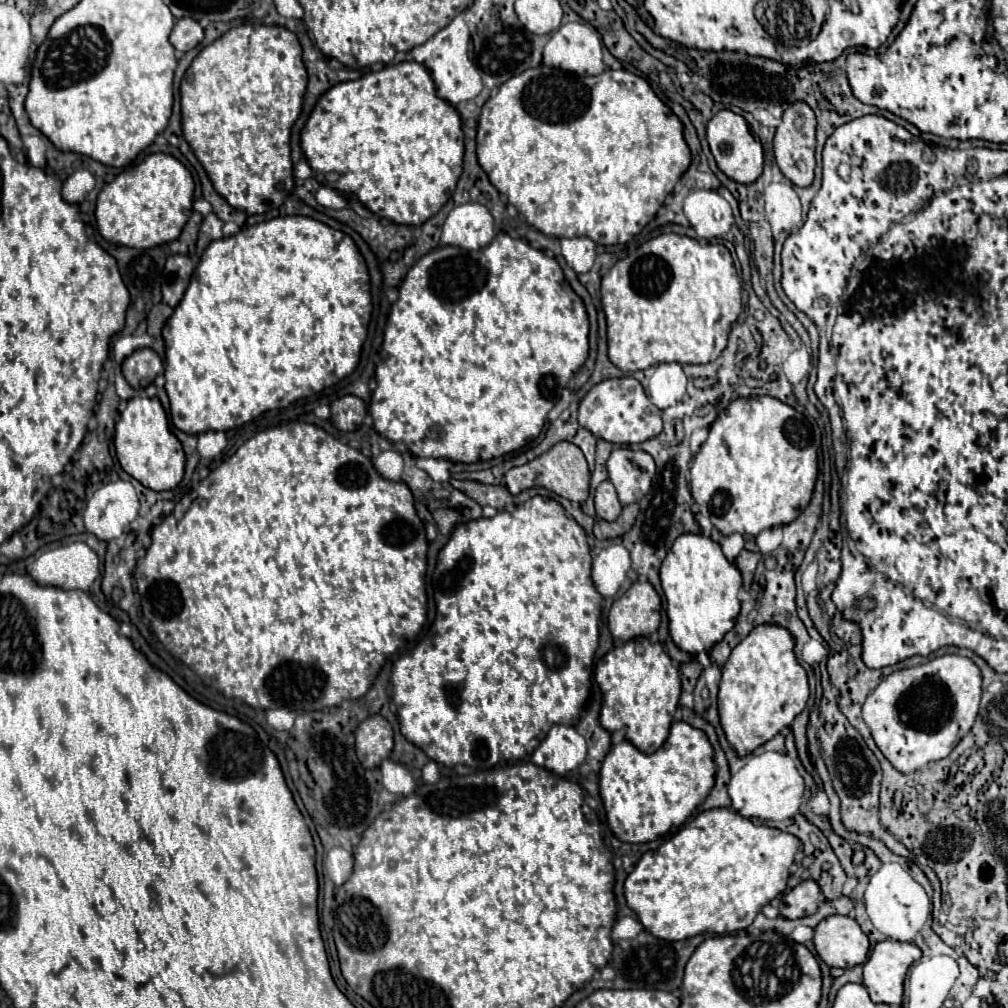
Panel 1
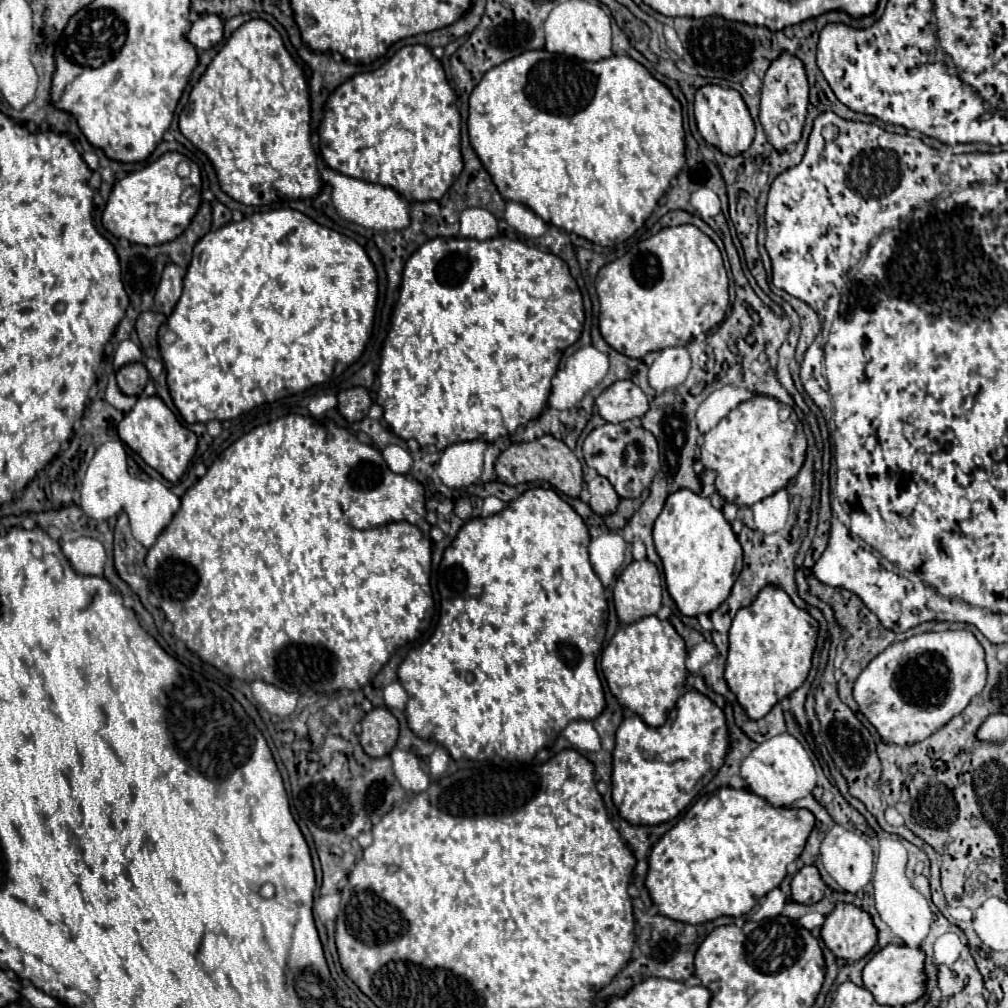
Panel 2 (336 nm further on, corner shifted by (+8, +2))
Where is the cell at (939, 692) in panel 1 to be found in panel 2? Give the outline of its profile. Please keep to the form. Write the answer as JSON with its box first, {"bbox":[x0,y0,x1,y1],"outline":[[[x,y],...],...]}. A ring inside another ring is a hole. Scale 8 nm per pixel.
{"bbox":[853,631,985,745],"outline":[[[971,631],[921,633],[889,645],[857,677],[853,699],[885,743],[915,745],[957,717],[985,687],[985,653]]]}

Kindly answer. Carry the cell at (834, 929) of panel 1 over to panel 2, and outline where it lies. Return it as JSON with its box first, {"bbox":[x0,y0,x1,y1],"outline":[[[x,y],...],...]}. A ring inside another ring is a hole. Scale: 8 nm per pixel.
{"bbox":[821,903,877,961],"outline":[[[837,903],[825,917],[821,939],[835,957],[859,961],[875,947],[877,929],[863,909],[851,903]]]}

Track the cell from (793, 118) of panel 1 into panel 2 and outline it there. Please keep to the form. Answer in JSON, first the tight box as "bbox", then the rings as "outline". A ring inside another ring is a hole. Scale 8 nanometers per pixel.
{"bbox":[759,53,809,153],"outline":[[[783,53],[777,61],[773,61],[773,65],[767,69],[767,73],[763,77],[761,113],[759,113],[763,131],[769,139],[769,143],[779,153],[787,151],[789,145],[793,145],[801,139],[801,131],[803,131],[803,123],[805,123],[805,115],[807,115],[807,103],[809,103],[809,85],[807,85],[805,69],[803,69],[801,61],[797,61],[797,57]]]}

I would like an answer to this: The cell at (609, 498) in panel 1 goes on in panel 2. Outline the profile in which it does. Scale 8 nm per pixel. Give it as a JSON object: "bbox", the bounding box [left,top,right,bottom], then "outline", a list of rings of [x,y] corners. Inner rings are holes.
{"bbox":[587,477,619,515],"outline":[[[595,477],[587,483],[587,489],[591,493],[591,509],[597,515],[609,515],[617,509],[619,505],[619,495],[615,493],[615,489],[609,485],[609,481],[605,477]]]}

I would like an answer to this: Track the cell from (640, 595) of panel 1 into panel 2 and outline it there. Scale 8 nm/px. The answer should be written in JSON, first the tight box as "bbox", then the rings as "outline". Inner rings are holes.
{"bbox":[613,559,661,625],"outline":[[[647,559],[633,561],[613,587],[613,603],[623,625],[655,615],[661,609],[661,575],[657,567]]]}

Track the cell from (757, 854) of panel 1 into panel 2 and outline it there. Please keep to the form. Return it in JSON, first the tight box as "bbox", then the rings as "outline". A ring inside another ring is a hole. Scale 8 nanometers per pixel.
{"bbox":[645,789,815,923],"outline":[[[717,789],[709,797],[699,799],[651,849],[645,877],[649,897],[659,913],[673,921],[707,923],[721,915],[741,917],[749,913],[761,897],[781,885],[787,875],[787,865],[801,855],[813,823],[815,817],[807,809],[771,807],[747,789]]]}

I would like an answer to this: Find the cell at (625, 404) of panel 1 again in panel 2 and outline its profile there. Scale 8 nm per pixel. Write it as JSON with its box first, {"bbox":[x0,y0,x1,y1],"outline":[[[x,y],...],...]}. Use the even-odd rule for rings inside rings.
{"bbox":[595,381,649,423],"outline":[[[615,381],[595,399],[595,405],[607,423],[639,419],[649,411],[647,395],[633,381]]]}

